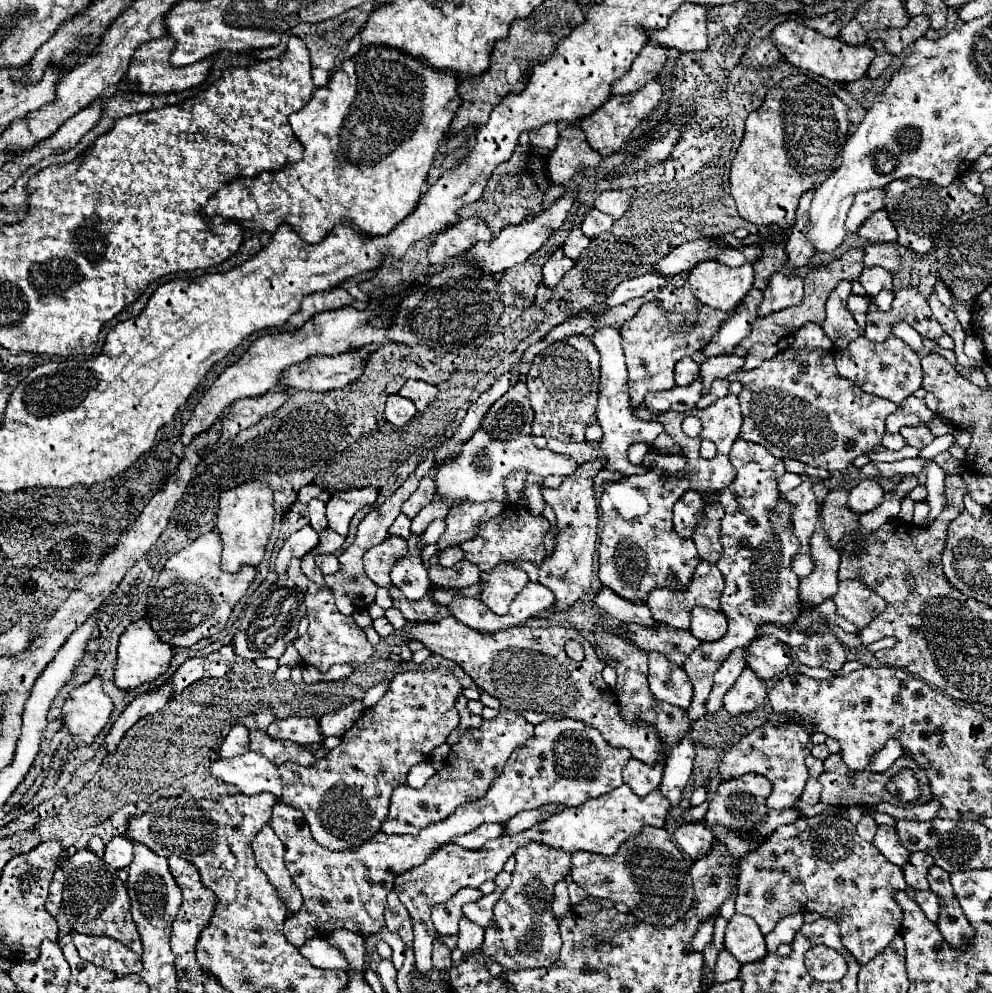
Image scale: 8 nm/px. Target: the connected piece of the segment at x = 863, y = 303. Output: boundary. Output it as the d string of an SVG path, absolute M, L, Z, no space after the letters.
M851 295L849 301L847 301L847 307L849 307L849 311L853 313L853 317L855 317L855 321L857 321L857 325L859 325L861 329L863 329L865 323L867 323L869 303L871 303L871 297L869 297L869 295L865 295L865 297L861 297L861 295Z

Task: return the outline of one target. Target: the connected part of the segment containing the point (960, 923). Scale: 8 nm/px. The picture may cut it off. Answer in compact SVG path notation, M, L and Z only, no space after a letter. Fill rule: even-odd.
M933 865L929 869L929 883L931 883L931 891L937 895L939 899L939 919L937 919L937 927L941 931L941 935L947 939L947 943L951 943L953 947L965 945L971 937L971 925L967 923L959 901L955 897L955 891L949 883L949 873L943 871L941 867Z

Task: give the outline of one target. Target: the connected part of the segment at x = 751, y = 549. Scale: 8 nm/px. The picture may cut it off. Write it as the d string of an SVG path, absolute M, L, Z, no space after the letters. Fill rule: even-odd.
M743 439L733 443L729 461L737 469L737 477L725 491L719 493L719 501L725 509L721 519L723 551L715 563L725 577L721 611L729 619L729 629L719 641L701 643L683 665L693 683L693 701L687 709L691 721L705 715L703 703L713 687L713 675L729 657L729 653L757 639L759 629L767 623L775 623L779 627L791 625L803 609L797 597L799 577L791 569L793 559L799 555L799 541L793 533L791 521L793 507L781 497L777 487L777 481L785 475L783 461L771 455L763 445Z

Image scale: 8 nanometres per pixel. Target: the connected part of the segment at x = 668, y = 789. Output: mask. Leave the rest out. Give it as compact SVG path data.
M683 735L681 745L669 749L663 781L659 785L659 793L669 799L669 811L679 807L681 803L681 793L693 771L693 759L695 759L695 751L691 745L691 737Z

